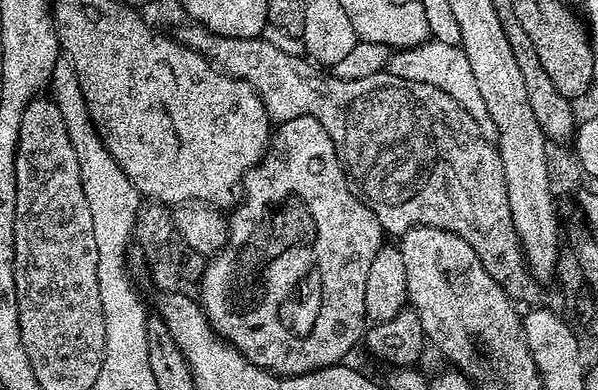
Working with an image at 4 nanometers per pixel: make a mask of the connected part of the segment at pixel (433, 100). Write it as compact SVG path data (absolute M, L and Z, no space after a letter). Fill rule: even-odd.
M189 24L179 38L218 67L221 73L251 84L274 123L295 120L299 116L317 118L319 124L327 128L327 136L331 136L335 144L353 193L373 209L375 220L379 220L386 235L400 236L416 226L443 228L447 232L455 232L455 236L467 240L467 244L475 248L483 268L487 268L487 276L505 289L509 298L520 299L521 290L533 290L539 286L538 279L533 277L525 263L515 220L511 220L501 153L490 139L483 136L483 132L479 132L479 124L475 124L475 120L471 120L468 112L455 104L447 92L431 84L399 80L399 76L391 76L387 72L363 76L363 80L343 80L318 68L308 57L287 56L287 52L275 48L275 44L263 36L223 36L203 25Z

